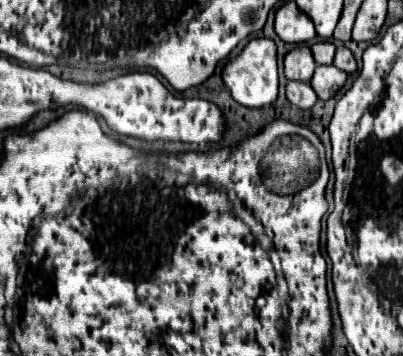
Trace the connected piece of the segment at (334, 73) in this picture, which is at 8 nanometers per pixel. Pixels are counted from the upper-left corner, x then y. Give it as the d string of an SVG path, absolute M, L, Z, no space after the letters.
M318 66L310 80L310 86L314 88L320 100L330 100L344 86L346 78L348 74L338 70L336 66Z

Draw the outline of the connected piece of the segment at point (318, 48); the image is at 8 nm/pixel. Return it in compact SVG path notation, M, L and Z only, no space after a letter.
M318 42L318 44L312 44L312 56L314 56L316 64L332 64L334 50L336 50L336 46L330 44L330 42Z

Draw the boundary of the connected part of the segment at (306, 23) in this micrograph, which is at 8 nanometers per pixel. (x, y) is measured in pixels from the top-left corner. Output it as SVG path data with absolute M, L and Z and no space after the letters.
M286 2L276 12L276 34L288 44L302 44L316 38L312 20L296 6L296 2Z

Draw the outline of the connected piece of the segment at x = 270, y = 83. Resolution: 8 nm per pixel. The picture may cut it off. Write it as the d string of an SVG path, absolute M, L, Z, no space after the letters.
M252 38L250 46L240 56L228 60L222 70L222 80L230 90L232 98L246 108L262 108L278 96L278 66L276 66L276 44L270 38Z

